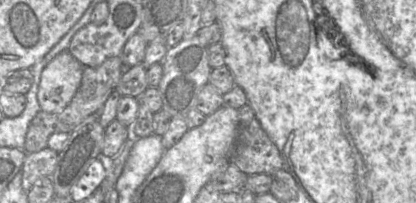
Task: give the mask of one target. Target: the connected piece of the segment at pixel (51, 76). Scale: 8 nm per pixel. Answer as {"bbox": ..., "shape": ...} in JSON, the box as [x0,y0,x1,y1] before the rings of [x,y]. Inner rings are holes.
{"bbox":[37,51,84,113],"shape":[[[63,51],[43,69],[37,99],[42,111],[59,113],[77,92],[84,66],[69,51]]]}

